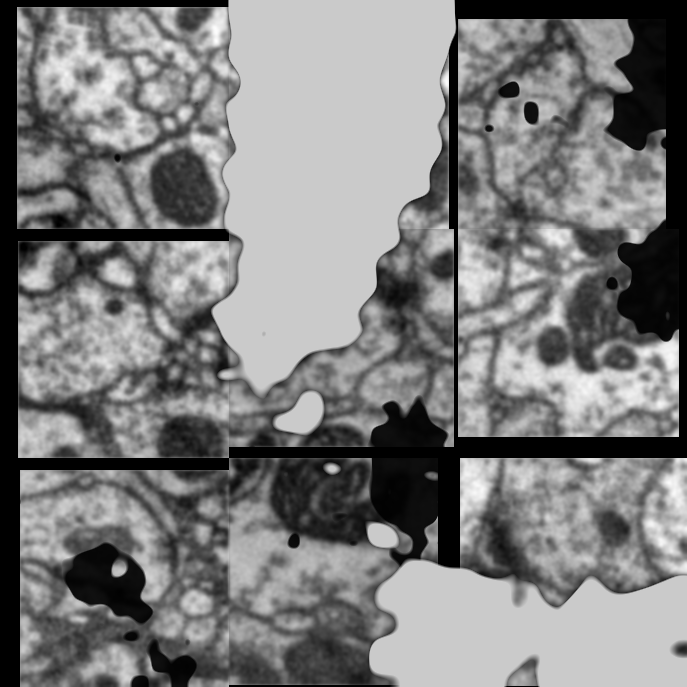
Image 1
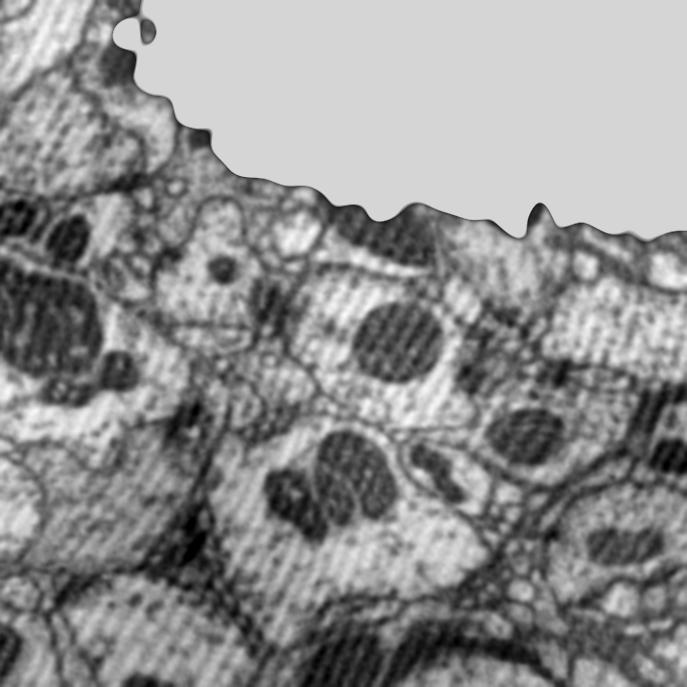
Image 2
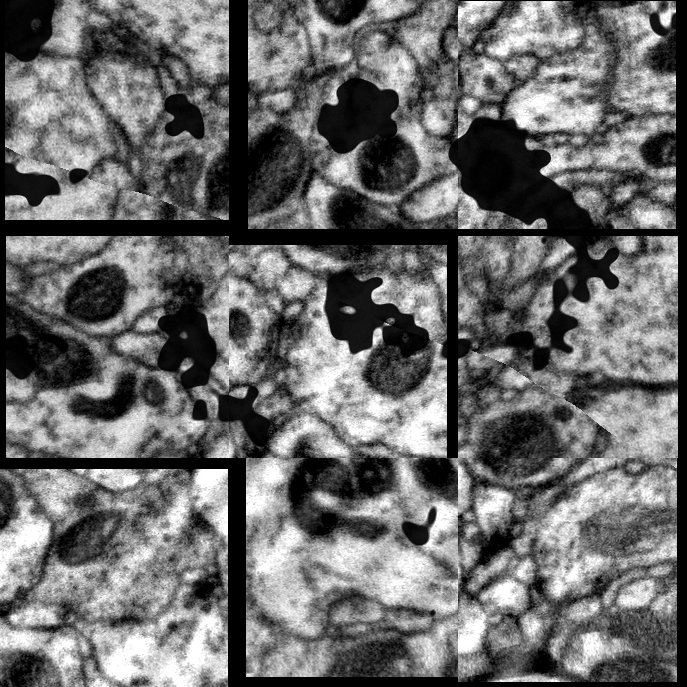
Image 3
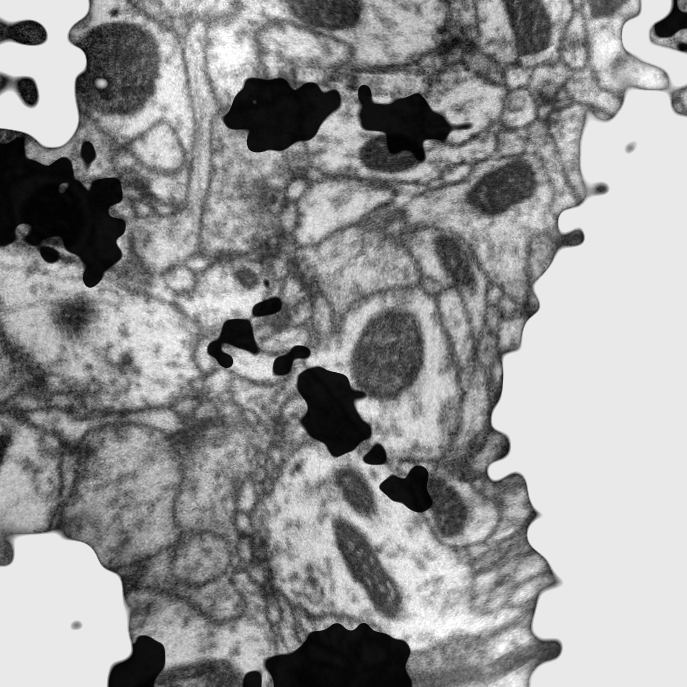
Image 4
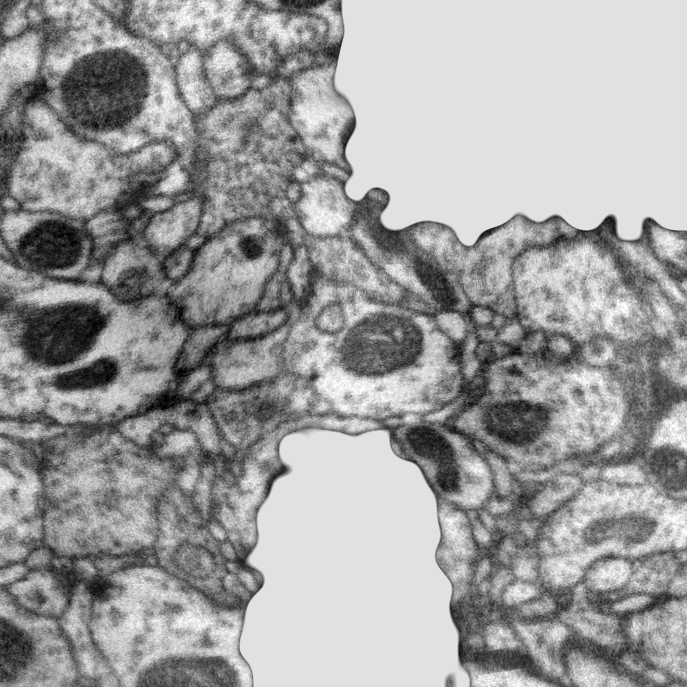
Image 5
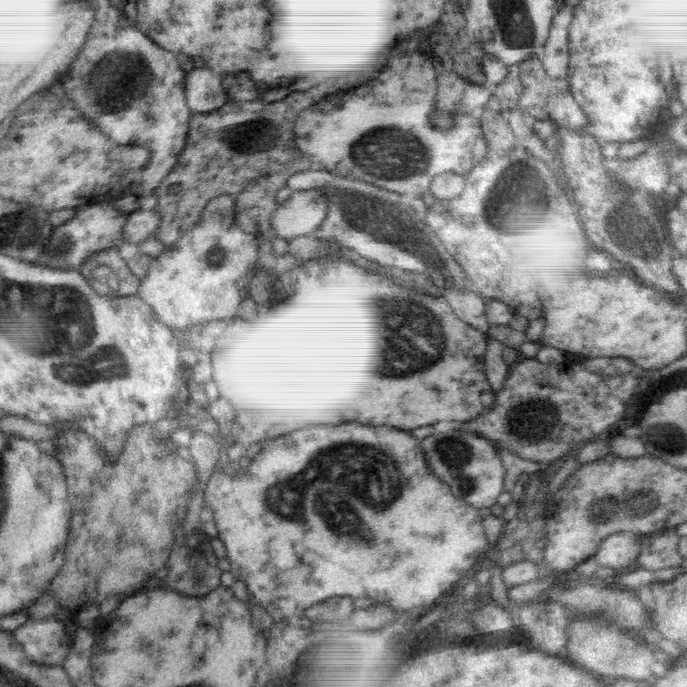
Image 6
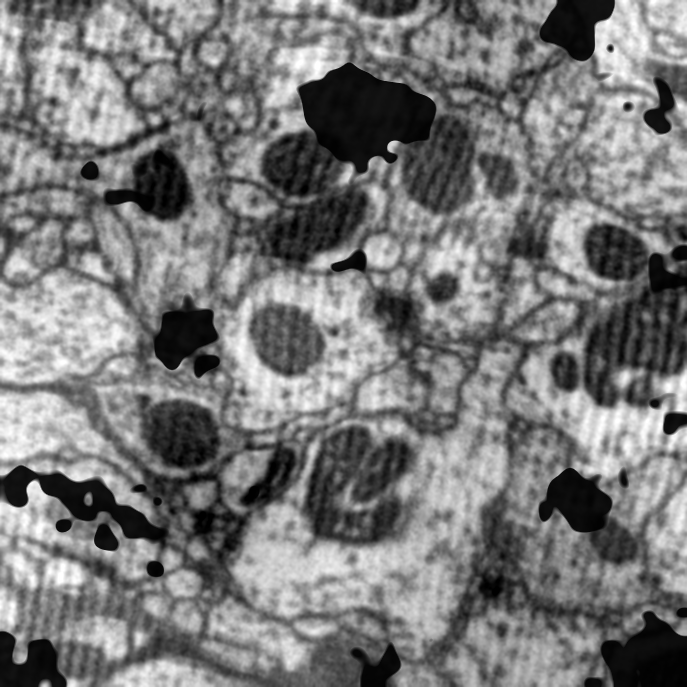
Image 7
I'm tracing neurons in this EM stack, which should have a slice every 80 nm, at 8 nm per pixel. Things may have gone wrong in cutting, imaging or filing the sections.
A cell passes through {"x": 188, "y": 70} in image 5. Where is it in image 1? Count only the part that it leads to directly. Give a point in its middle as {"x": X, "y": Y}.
{"x": 468, "y": 114}

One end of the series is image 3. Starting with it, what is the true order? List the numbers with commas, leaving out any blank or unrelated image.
3, 7, 1, 2, 6, 5, 4

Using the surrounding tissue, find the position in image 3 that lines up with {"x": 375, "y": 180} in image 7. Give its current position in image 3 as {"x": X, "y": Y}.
{"x": 324, "y": 178}

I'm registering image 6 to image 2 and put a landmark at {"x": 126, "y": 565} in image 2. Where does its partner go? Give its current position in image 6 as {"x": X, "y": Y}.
{"x": 143, "y": 589}

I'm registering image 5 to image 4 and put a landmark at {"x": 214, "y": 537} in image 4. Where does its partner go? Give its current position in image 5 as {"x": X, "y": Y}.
{"x": 197, "y": 538}

